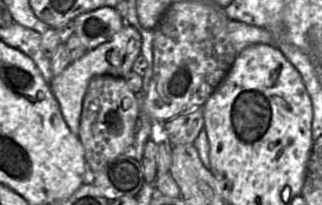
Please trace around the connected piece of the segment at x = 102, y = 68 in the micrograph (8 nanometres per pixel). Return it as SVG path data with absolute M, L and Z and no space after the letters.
M125 24L110 41L89 50L80 59L71 62L58 76L53 77L49 86L59 102L61 113L70 130L78 136L85 93L91 79L97 75L111 75L124 78L132 71L133 63L141 54L142 36L136 28Z

